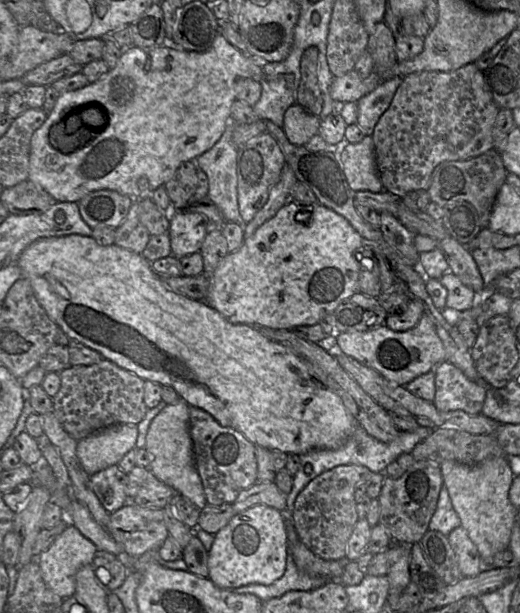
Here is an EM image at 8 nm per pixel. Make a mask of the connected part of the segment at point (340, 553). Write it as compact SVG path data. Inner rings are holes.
M348 464L339 465L323 472L311 480L297 495L291 520L301 542L307 546L315 555L325 560L346 560L346 547L359 520L356 501L354 499L354 489L358 482L366 482L373 475L373 472L362 465Z

